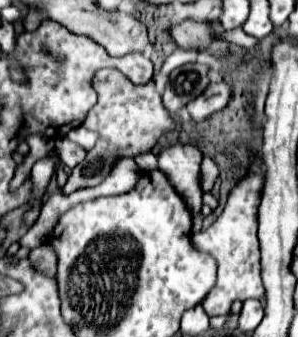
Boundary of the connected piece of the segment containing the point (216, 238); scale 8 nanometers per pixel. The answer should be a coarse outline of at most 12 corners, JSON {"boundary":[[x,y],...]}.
{"boundary":[[259,156],[229,192],[221,216],[193,232],[217,260],[201,306],[229,314],[235,300],[263,300],[257,206]]}

